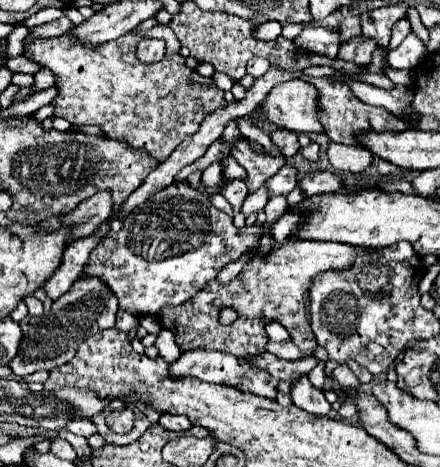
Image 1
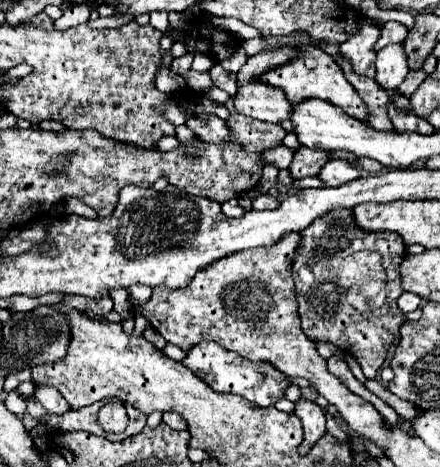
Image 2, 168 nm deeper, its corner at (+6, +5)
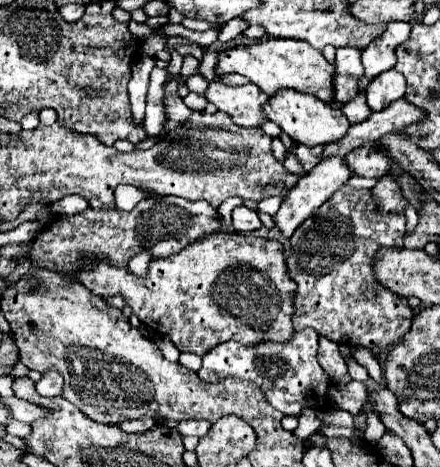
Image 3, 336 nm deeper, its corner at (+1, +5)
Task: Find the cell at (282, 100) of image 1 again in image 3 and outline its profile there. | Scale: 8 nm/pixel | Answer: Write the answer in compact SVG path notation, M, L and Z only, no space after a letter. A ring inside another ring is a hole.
M212 80L204 96L220 112L226 112L232 118L232 122L238 126L254 128L266 122L262 106L268 102L268 94L264 94L254 84L228 86L222 80Z

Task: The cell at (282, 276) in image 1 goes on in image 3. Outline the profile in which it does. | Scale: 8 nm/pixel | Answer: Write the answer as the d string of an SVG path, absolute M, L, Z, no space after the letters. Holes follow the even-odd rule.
M210 234L210 238L200 238L170 258L152 258L146 276L134 276L128 266L114 266L110 262L88 264L82 260L82 274L78 274L78 280L102 298L124 294L126 304L134 310L140 322L152 332L168 336L180 352L204 356L214 346L228 340L236 340L244 346L254 346L264 340L286 342L294 332L290 322L296 284L288 276L282 244L252 234Z

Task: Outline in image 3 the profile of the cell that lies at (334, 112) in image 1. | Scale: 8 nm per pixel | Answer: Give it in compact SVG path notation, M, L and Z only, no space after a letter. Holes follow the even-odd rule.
M268 38L268 40L246 44L246 46L244 44L234 46L218 54L214 72L216 72L216 78L222 78L226 74L242 74L268 96L284 88L312 94L322 102L330 102L334 96L334 88L332 88L334 66L322 56L320 50L312 48L308 42L302 42L302 40Z

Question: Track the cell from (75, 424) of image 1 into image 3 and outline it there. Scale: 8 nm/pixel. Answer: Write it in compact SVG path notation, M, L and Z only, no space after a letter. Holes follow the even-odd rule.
M48 370L42 374L42 380L36 382L36 390L40 396L60 396L62 394L62 376L56 370Z

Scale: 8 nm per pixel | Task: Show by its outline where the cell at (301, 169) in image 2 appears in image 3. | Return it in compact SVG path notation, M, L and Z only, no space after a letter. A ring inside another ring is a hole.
M402 98L384 108L382 112L372 112L372 116L366 122L350 126L350 132L338 142L332 142L330 146L324 148L324 156L332 154L348 154L356 146L368 142L368 140L378 140L390 132L402 130L414 122L424 118L424 110L418 110L410 102L404 102Z

